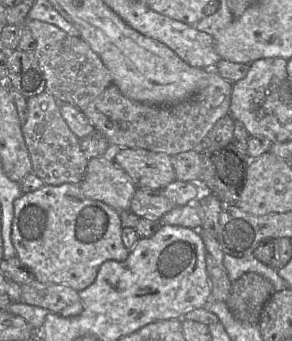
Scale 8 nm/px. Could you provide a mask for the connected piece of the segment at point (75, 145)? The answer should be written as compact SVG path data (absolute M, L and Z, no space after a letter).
M47 92L28 98L27 117L22 124L22 134L29 151L32 173L40 178L44 185L50 186L60 186L65 183L80 184L88 164L88 159L80 147L80 139L69 129L60 113L60 104L60 102Z

